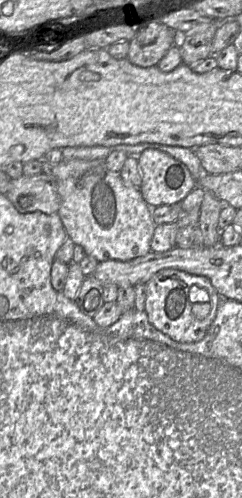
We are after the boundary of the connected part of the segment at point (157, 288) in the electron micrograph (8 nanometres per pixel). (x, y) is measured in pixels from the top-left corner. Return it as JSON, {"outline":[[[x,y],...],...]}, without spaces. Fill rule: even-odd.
{"outline":[[[163,269],[146,283],[145,312],[149,322],[159,331],[180,343],[201,341],[215,320],[221,296],[207,277],[192,275],[177,269]],[[192,286],[204,289],[211,302],[211,311],[205,319],[199,320],[192,313],[189,291]]]}

